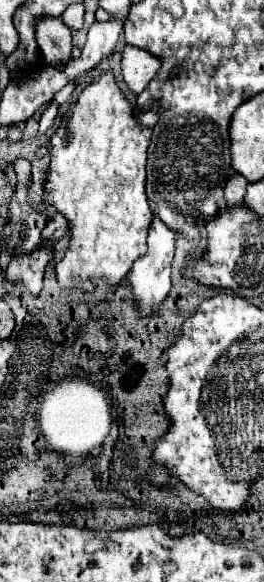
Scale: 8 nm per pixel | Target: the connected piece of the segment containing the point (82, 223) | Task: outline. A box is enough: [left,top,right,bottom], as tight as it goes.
[46,70,152,292]

